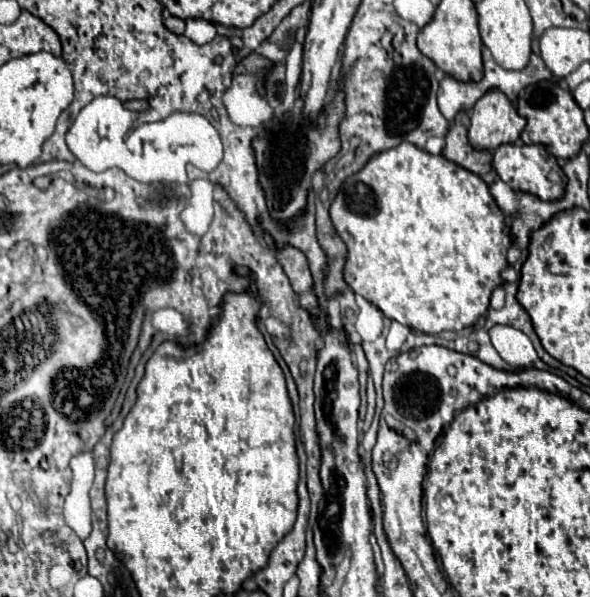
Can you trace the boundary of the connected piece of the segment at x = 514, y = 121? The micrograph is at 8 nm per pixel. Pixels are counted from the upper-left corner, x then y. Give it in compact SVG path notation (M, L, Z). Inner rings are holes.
M490 89L472 107L468 139L472 147L496 149L504 143L516 143L524 127L526 119L518 115L508 97L500 89Z

